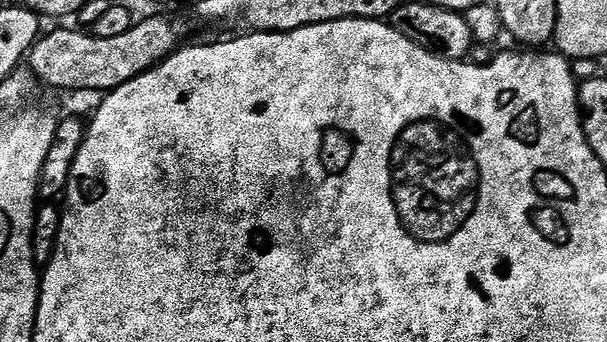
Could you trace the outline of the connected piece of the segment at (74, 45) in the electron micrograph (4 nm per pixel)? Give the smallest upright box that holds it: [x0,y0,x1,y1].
[27,16,179,94]

